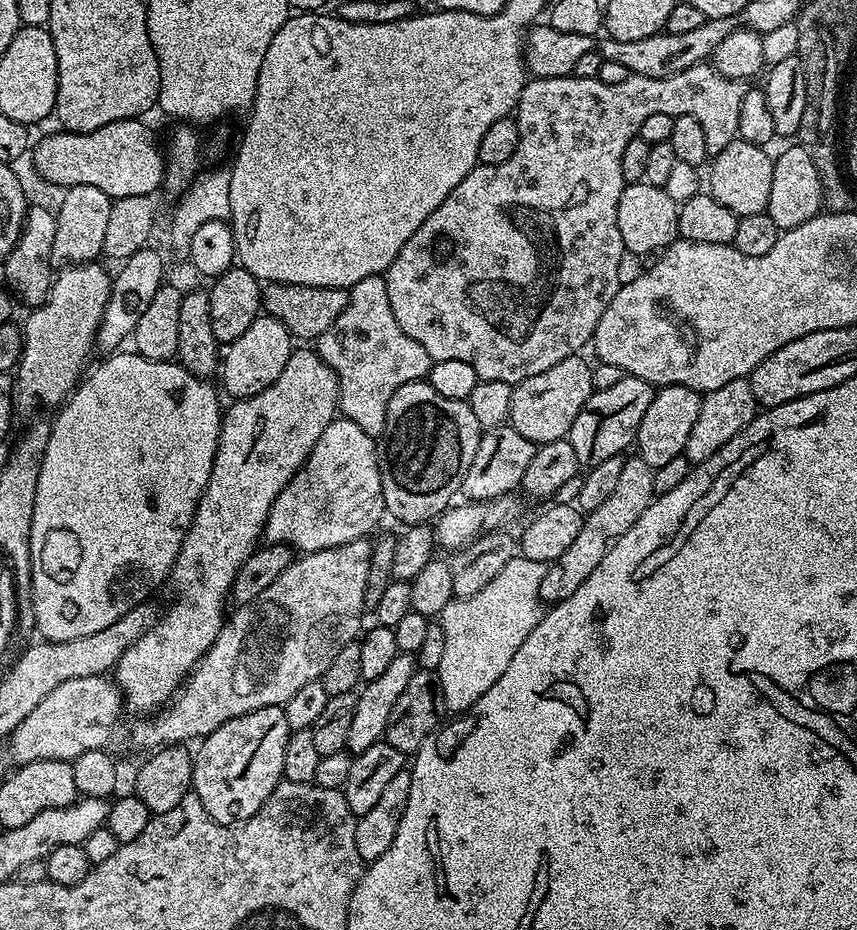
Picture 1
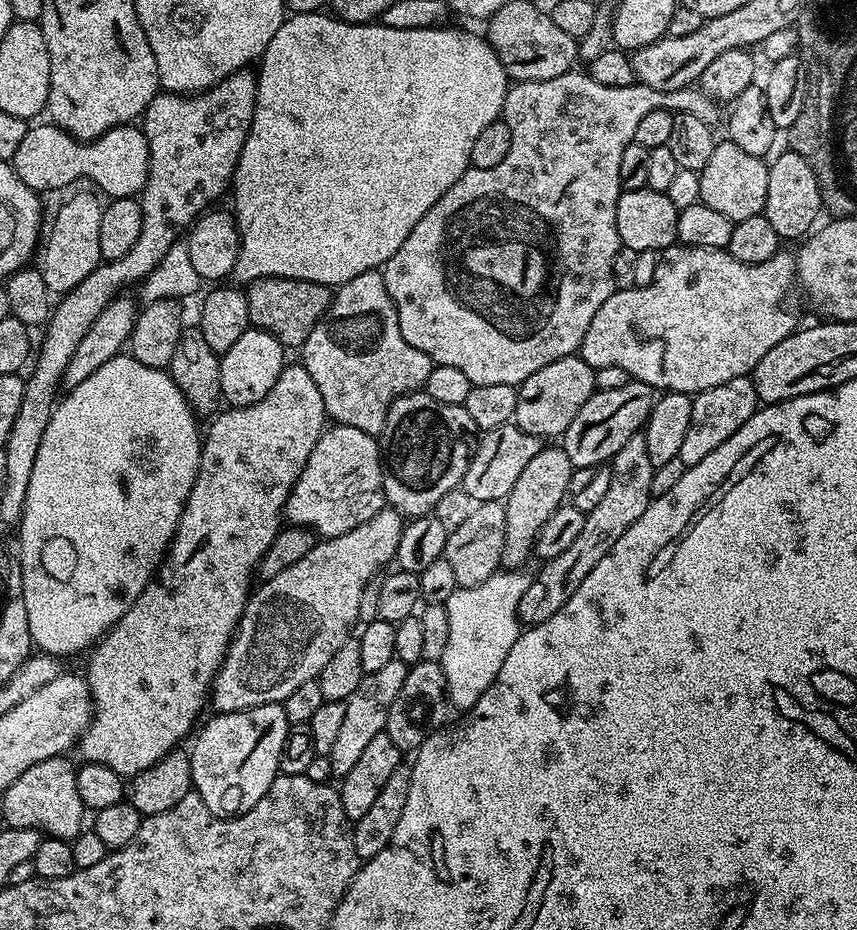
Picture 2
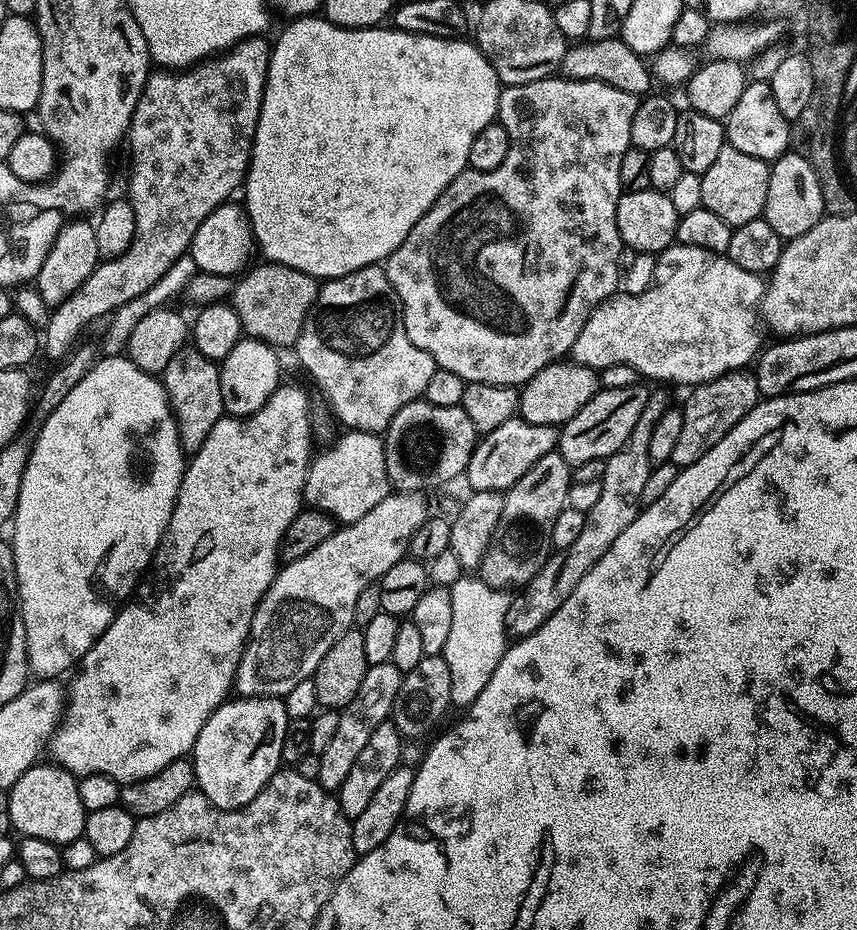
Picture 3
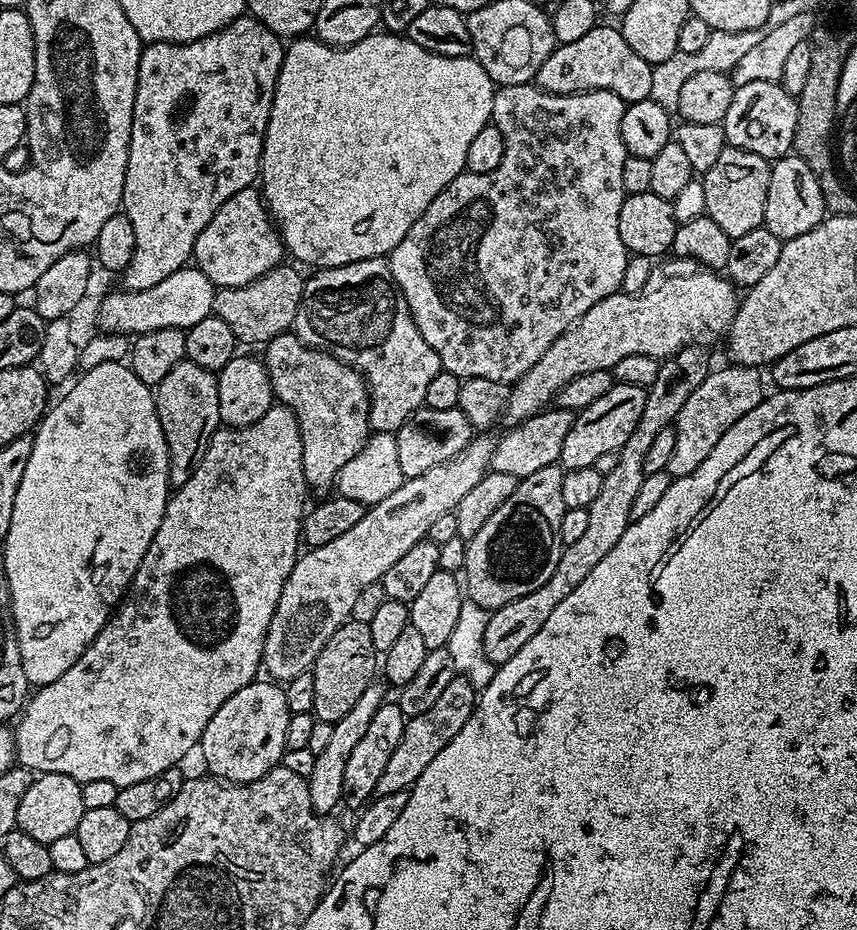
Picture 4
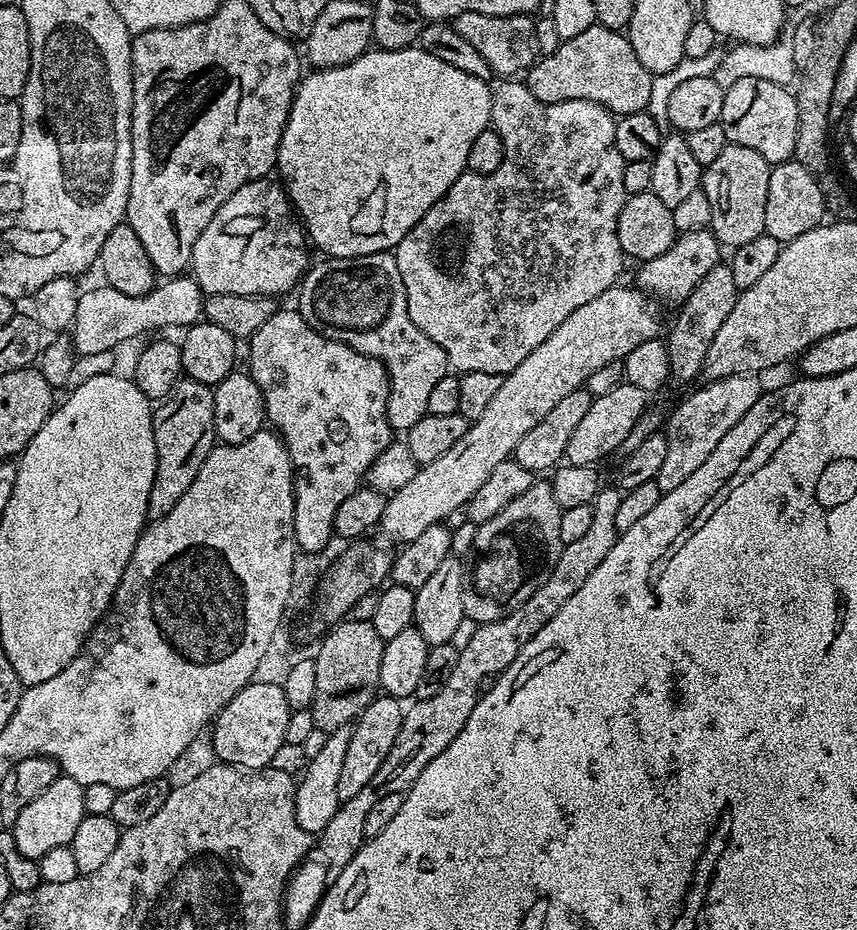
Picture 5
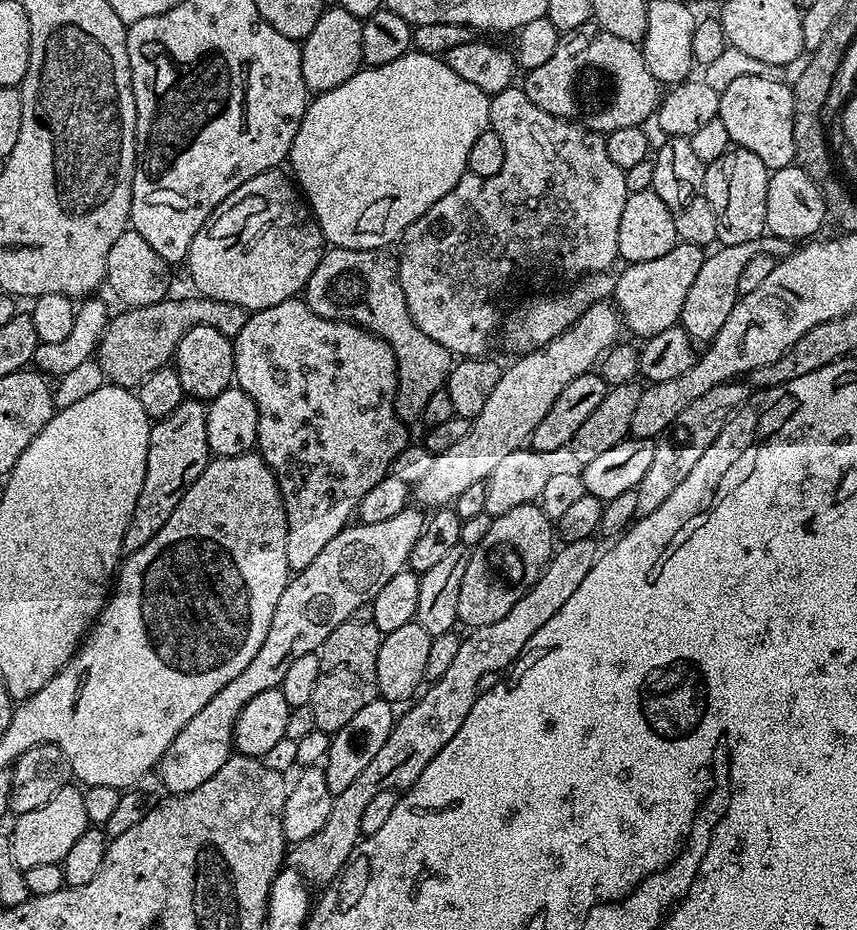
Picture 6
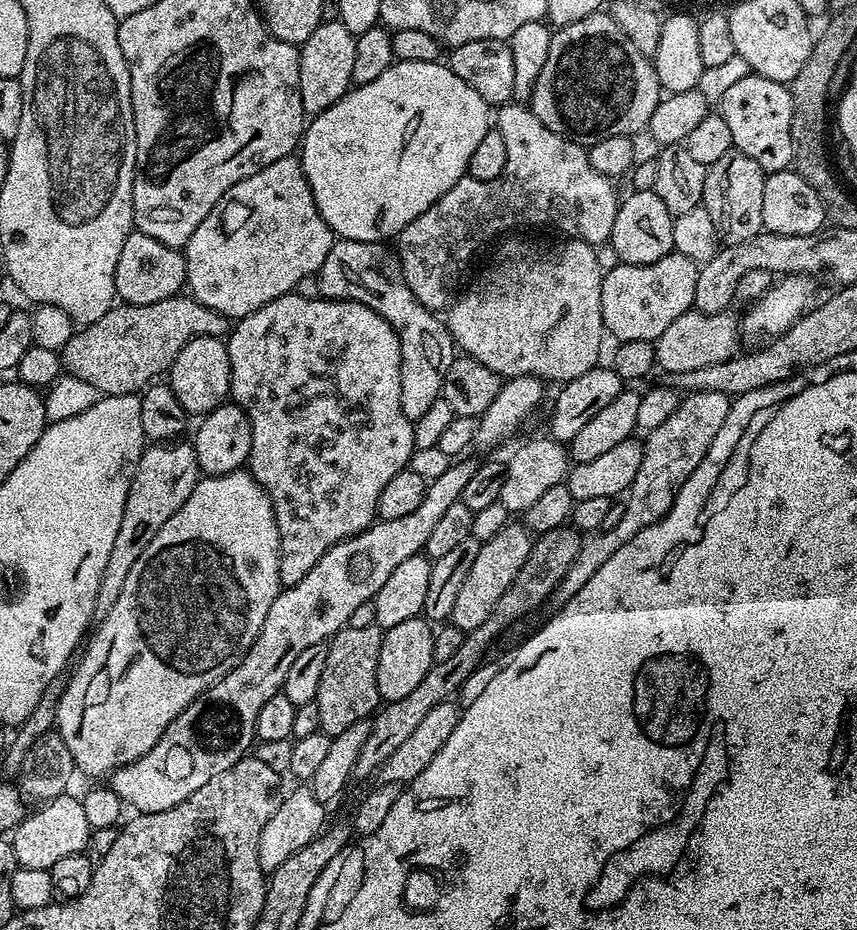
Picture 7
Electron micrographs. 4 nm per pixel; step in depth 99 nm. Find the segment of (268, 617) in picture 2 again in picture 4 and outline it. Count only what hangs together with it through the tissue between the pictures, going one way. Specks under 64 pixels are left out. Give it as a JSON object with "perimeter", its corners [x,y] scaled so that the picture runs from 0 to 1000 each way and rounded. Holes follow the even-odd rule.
{"perimeter":[[[569,467],[557,468],[543,482],[534,484],[530,492],[505,501],[503,505],[497,505],[497,510],[475,513],[471,520],[464,523],[460,531],[455,531],[455,535],[446,535],[446,540],[433,543],[426,549],[422,561],[404,570],[399,578],[390,578],[390,583],[380,583],[380,587],[356,592],[347,601],[343,613],[338,613],[334,622],[334,630],[329,630],[329,643],[324,643],[324,652],[320,652],[320,665],[315,665],[315,673],[310,677],[306,718],[319,732],[335,733],[361,722],[369,713],[376,695],[385,690],[390,677],[398,675],[410,663],[418,638],[427,630],[445,627],[450,613],[455,613],[455,609],[460,609],[460,604],[464,604],[464,600],[469,600],[478,587],[498,577],[503,563],[516,557],[516,553],[531,551],[539,534],[557,518],[562,518],[574,502],[574,489],[579,483],[579,473],[572,470]]]}

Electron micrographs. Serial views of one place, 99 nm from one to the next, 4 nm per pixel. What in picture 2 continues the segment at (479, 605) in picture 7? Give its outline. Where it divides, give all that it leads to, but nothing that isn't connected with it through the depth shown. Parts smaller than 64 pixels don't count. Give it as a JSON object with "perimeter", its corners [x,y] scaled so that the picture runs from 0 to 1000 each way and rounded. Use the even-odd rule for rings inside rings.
{"perimeter":[[[631,481],[623,494],[609,504],[604,518],[600,518],[600,527],[595,527],[592,538],[587,539],[590,548],[590,583],[586,591],[585,608],[593,613],[607,613],[613,610],[616,601],[622,601],[623,586],[628,570],[659,541],[664,532],[663,524],[669,508],[665,492],[660,492],[657,481]]]}

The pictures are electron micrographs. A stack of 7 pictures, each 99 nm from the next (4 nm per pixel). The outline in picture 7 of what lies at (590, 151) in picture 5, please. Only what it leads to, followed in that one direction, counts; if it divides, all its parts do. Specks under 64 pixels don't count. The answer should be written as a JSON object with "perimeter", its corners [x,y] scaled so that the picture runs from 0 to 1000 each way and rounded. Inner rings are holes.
{"perimeter":[[[594,110],[582,113],[580,123],[576,125],[578,141],[586,144],[586,149],[590,152],[590,178],[586,183],[586,187],[581,191],[576,191],[572,196],[558,196],[552,189],[543,187],[534,196],[530,196],[530,200],[525,200],[525,204],[520,204],[520,209],[516,209],[516,213],[511,213],[511,217],[506,217],[506,222],[502,222],[502,226],[497,226],[492,230],[488,230],[488,234],[483,234],[483,239],[478,239],[478,243],[474,243],[467,248],[464,255],[464,274],[467,276],[467,285],[469,286],[469,295],[474,299],[474,308],[478,308],[478,312],[483,316],[483,320],[488,320],[488,325],[492,325],[492,329],[505,333],[518,333],[529,326],[530,319],[533,317],[534,311],[538,309],[537,296],[546,288],[546,283],[555,275],[555,270],[564,262],[573,260],[578,254],[583,254],[587,249],[597,249],[601,245],[645,245],[649,249],[655,249],[655,255],[666,256],[670,258],[683,258],[685,262],[700,265],[700,261],[713,259],[714,248],[716,247],[716,234],[721,223],[721,210],[719,211],[719,202],[711,190],[698,187],[698,183],[693,183],[688,178],[688,170],[686,169],[686,159],[680,155],[673,155],[671,151],[662,151],[656,148],[656,144],[646,144],[646,140],[637,140],[637,135],[632,135],[632,131],[628,131],[628,127],[622,123],[620,115],[611,110]]]}

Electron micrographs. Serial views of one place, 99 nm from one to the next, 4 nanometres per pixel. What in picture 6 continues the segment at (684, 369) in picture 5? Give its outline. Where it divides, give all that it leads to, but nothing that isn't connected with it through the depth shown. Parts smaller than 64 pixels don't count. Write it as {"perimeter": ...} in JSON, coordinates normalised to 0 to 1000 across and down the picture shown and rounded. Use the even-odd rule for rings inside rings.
{"perimeter":[[[893,252],[875,260],[847,262],[831,269],[837,271],[827,270],[819,282],[819,290],[814,290],[805,313],[800,315],[800,325],[796,325],[792,352],[797,353],[798,358],[807,362],[809,367],[830,368],[838,359],[838,355],[842,355],[842,346],[852,342],[852,333],[856,333],[863,318],[861,295],[866,295],[870,282],[875,282],[875,277],[884,273],[914,277],[925,270],[925,267],[925,259]]]}

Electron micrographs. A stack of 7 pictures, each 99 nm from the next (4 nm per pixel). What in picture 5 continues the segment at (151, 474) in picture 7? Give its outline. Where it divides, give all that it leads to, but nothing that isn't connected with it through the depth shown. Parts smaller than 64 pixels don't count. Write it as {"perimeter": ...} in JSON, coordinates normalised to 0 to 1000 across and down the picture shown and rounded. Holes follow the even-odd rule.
{"perimeter":[[[211,406],[198,419],[198,424],[181,435],[177,444],[180,480],[184,484],[184,505],[180,510],[180,523],[175,523],[173,541],[174,560],[187,559],[222,527],[222,518],[231,514],[236,497],[253,476],[250,462],[250,417],[230,409]]]}

